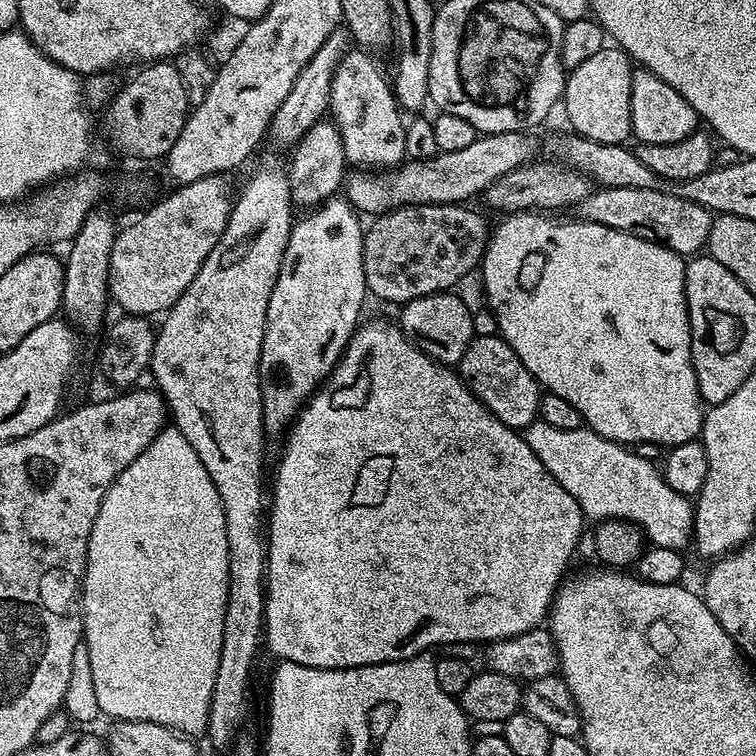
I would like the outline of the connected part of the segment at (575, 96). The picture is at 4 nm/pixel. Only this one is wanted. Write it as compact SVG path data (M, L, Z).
M605 46L598 54L586 58L582 66L567 73L562 109L568 115L568 124L575 135L599 144L624 144L632 136L630 86L633 71L633 61L619 46Z

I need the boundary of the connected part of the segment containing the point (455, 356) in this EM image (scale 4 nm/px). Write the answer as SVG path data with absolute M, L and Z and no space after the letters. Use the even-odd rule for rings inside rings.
M447 291L414 298L399 309L398 323L408 341L418 350L422 350L424 356L438 361L439 364L456 366L474 339L474 331L472 332L471 310L464 305L462 297L452 295L456 294Z

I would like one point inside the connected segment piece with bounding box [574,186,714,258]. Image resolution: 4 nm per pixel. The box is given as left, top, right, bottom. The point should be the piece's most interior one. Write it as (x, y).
(683, 226)

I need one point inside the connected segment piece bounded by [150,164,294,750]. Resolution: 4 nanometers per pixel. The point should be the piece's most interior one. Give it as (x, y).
(206, 362)

